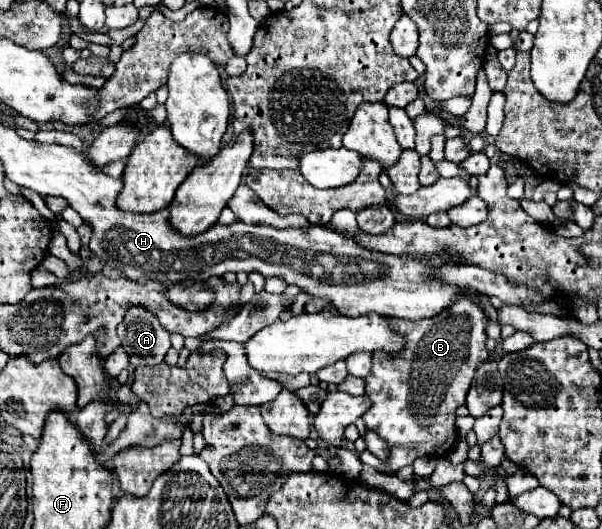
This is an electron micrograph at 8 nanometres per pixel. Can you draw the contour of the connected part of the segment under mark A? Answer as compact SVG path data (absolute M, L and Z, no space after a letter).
M130 306L118 324L122 348L130 356L132 366L154 366L164 360L170 348L170 332L160 324L156 314L142 306Z

